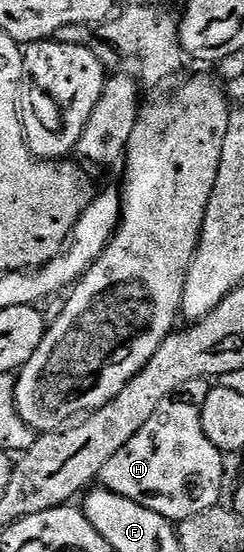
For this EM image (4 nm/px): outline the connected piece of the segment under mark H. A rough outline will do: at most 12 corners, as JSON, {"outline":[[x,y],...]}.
{"outline":[[170,399],[99,478],[180,523],[222,500],[200,408]]}

